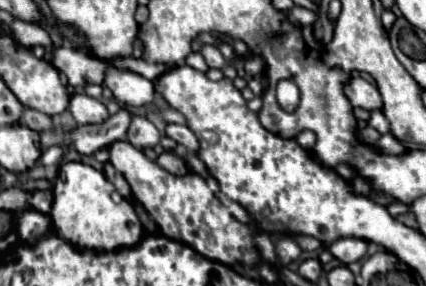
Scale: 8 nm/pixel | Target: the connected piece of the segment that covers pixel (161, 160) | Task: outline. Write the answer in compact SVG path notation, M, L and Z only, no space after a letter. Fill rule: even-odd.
M163 152L163 154L157 158L157 164L159 164L161 168L165 168L169 174L175 174L175 176L183 176L183 174L189 172L187 164L185 164L181 158L177 158L173 152Z

